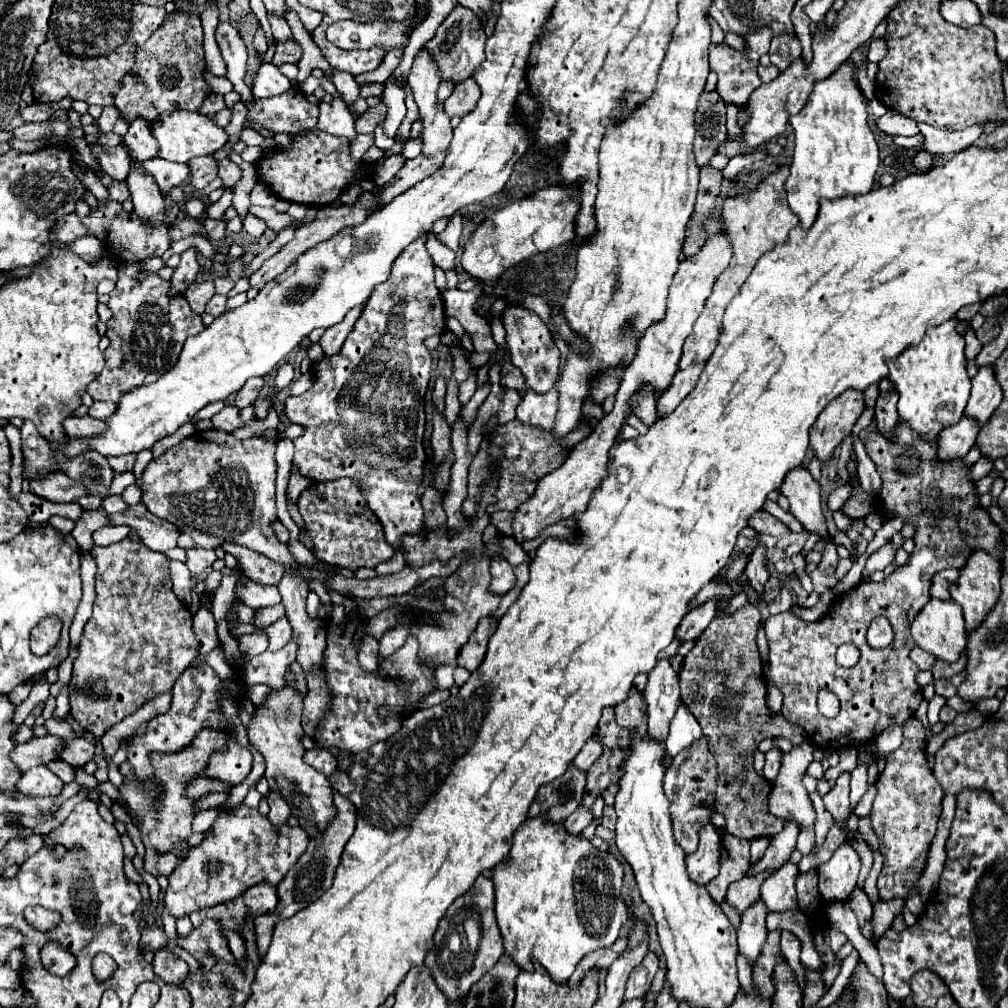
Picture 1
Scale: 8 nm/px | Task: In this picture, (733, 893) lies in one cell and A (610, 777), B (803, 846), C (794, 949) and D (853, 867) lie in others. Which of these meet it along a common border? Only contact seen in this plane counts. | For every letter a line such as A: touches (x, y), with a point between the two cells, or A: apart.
A: apart
B: apart
C: apart
D: apart

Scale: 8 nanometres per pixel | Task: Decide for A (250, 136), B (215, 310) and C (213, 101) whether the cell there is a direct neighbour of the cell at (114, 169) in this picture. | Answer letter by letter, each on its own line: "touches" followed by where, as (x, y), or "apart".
A: apart
B: apart
C: apart

